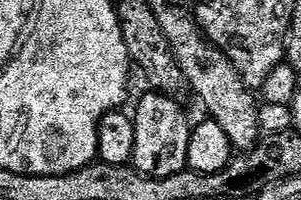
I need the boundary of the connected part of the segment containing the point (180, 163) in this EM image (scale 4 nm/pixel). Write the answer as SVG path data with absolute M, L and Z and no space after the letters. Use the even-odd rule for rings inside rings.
M145 92L145 97L136 105L134 112L134 151L132 152L131 166L148 177L166 179L188 169L188 152L190 151L190 135L193 122L188 121L188 113L179 104L175 97L168 97L165 93Z

